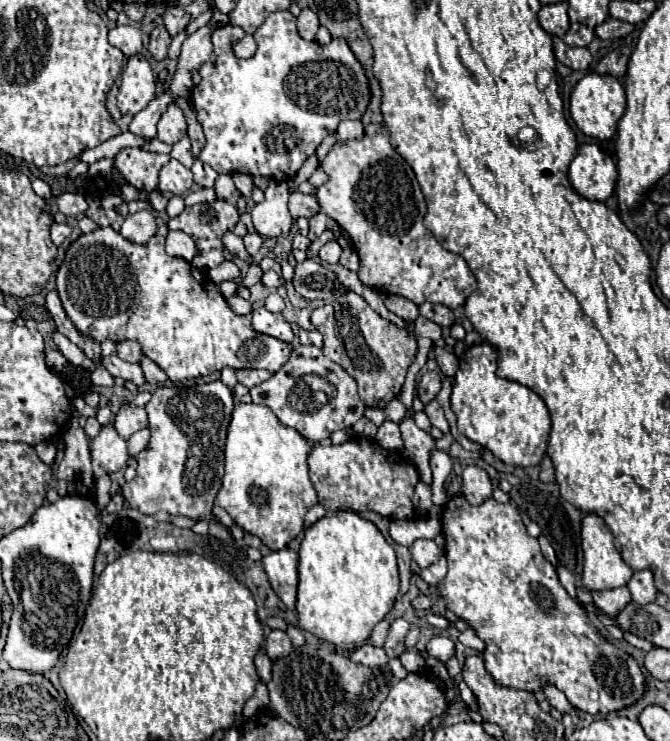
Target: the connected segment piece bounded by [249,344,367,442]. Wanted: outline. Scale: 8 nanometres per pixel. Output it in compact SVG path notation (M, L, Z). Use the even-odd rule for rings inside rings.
M297 346L293 348L289 360L263 384L251 388L251 398L255 404L263 404L273 410L281 424L295 428L309 442L321 442L335 430L351 428L365 414L365 404L357 396L357 382L339 364L325 358L321 348Z

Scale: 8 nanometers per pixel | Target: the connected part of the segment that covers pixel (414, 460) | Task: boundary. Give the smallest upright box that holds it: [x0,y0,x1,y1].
[401,418,435,482]

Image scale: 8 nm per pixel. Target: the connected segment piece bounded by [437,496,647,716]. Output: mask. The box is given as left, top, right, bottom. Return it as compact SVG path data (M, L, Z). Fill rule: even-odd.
M455 496L443 504L441 524L449 572L437 590L445 598L447 608L463 618L485 642L483 662L495 684L525 692L539 692L551 684L557 686L575 708L591 716L605 716L609 712L623 710L643 698L647 692L647 678L637 660L601 636L597 626L591 624L587 612L565 592L557 580L553 564L541 554L537 538L527 534L513 504L499 504L491 498L481 506L469 506L463 496ZM569 618L583 618L585 622L573 626Z

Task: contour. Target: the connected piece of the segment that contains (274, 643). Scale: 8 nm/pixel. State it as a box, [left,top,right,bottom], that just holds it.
[265,630,293,660]

